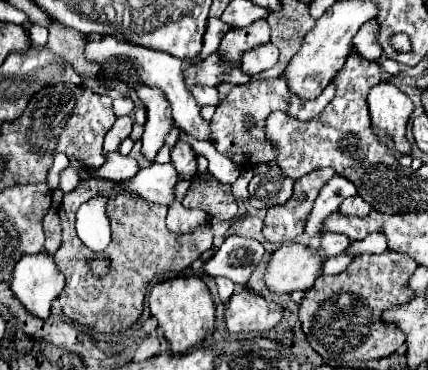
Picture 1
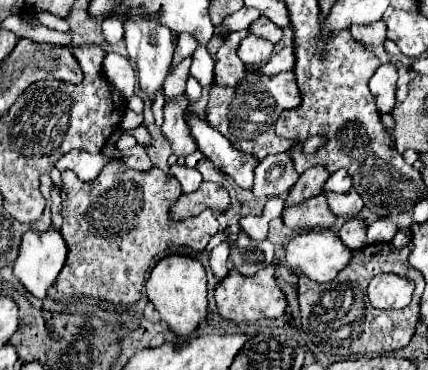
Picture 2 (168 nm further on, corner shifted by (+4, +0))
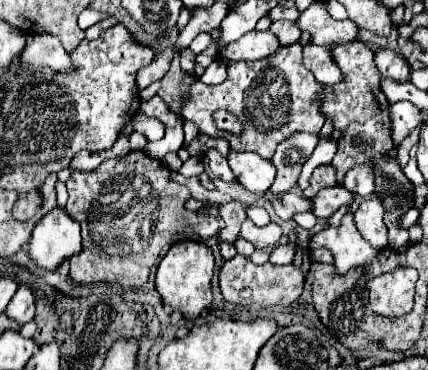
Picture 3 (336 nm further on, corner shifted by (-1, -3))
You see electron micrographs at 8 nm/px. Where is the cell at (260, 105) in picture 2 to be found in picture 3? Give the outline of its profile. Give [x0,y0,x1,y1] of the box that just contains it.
[182,45,324,159]

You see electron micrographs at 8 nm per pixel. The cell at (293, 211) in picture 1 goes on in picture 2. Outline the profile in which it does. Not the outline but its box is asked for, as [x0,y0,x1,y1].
[285,166,329,208]

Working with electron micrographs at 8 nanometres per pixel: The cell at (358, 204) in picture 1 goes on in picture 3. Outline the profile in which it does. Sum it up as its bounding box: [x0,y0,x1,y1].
[312,185,354,219]

